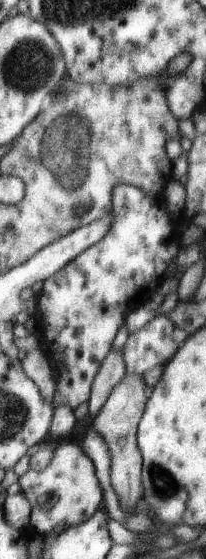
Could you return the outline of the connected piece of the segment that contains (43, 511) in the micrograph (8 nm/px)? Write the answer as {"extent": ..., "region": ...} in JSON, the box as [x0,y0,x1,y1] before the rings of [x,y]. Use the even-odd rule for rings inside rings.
{"extent":[17,441,103,536],"region":[[[67,441],[54,449],[49,464],[40,470],[28,470],[17,483],[31,506],[30,530],[42,536],[49,536],[61,524],[71,527],[85,523],[103,503],[103,487],[93,459],[79,445]]]}

